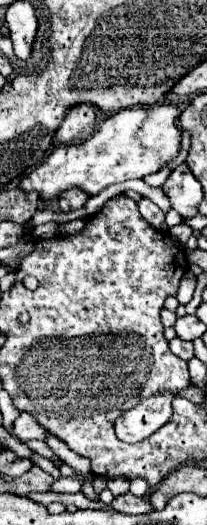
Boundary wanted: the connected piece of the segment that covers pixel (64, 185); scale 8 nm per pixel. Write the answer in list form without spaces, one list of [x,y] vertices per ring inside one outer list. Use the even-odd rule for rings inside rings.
[[[174,105],[122,109],[108,117],[94,137],[82,143],[56,147],[42,165],[38,165],[26,179],[20,181],[18,187],[24,193],[36,191],[40,199],[50,201],[72,187],[80,187],[88,195],[98,195],[110,185],[130,179],[144,179],[146,175],[156,173],[166,161],[176,157],[180,147],[180,129],[174,125],[174,119],[178,115],[180,109]]]

